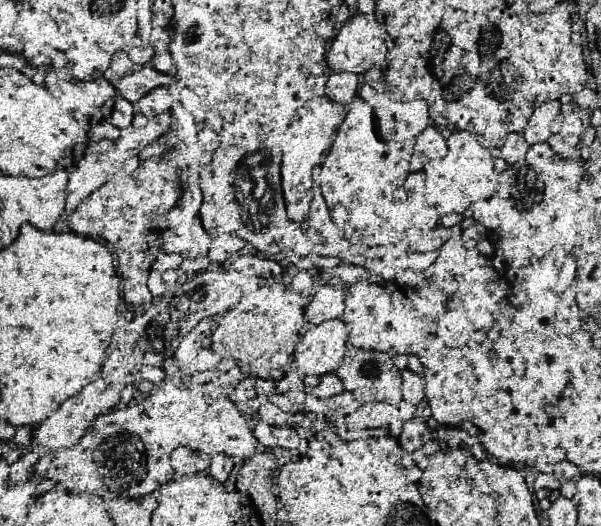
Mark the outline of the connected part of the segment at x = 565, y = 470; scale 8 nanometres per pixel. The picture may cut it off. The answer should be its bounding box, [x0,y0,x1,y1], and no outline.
[556,462,580,482]

